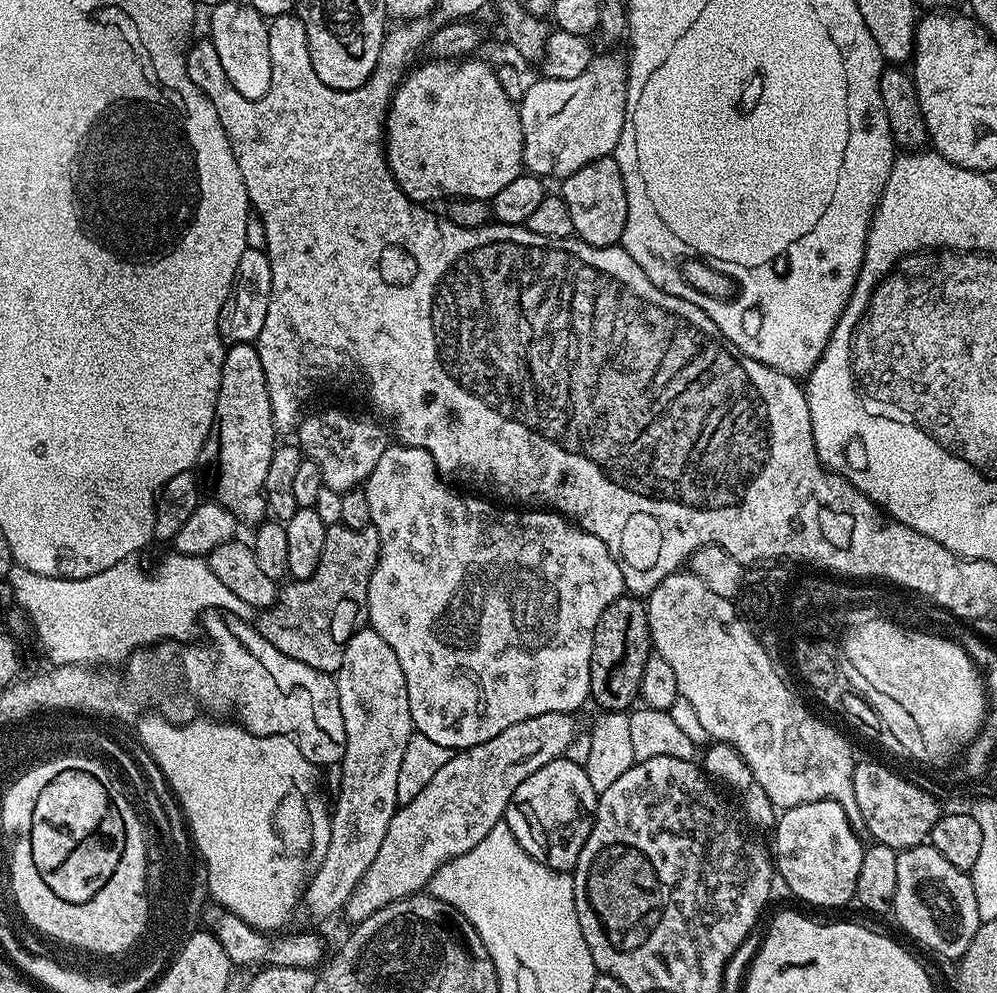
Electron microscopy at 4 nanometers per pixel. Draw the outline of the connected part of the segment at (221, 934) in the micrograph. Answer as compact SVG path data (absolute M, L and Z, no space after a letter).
M219 906L209 907L203 913L202 920L210 929L212 935L218 938L218 942L222 942L222 950L226 950L226 958L230 958L233 966L256 964L255 966L271 966L274 968L315 969L325 959L323 942L318 937L311 936L308 932L296 932L293 936L277 935L275 937L277 940L272 941L273 937L269 933L260 932L254 926L242 922L242 918L238 918L238 914L226 912Z

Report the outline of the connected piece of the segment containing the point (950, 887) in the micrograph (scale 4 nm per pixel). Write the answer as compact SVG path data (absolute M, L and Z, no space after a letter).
M925 842L897 851L898 890L894 890L892 912L900 928L925 944L932 952L952 962L959 961L966 954L974 934L978 934L981 920L978 918L978 901L974 898L974 886L969 873L958 870Z

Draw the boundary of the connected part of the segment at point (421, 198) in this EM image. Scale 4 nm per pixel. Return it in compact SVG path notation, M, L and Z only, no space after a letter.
M481 58L429 59L423 63L417 63L405 75L403 82L397 84L396 92L392 95L392 103L388 106L386 139L384 141L384 150L388 157L388 169L392 171L392 176L398 182L400 189L418 204L427 205L428 200L445 199L444 201L447 201L449 198L491 201L492 197L498 194L498 190L506 190L506 186L510 186L510 182L514 182L514 178L518 178L525 171L524 131L522 130L517 101L506 98L506 90L502 90L502 82L498 82L496 68Z

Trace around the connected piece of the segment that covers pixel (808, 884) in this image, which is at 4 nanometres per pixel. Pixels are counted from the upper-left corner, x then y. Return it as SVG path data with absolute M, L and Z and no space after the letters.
M833 800L806 802L802 806L783 809L774 825L776 832L776 848L774 844L774 868L784 879L784 884L800 900L813 904L816 908L840 908L847 900L856 895L858 870L862 866L862 854L865 845L860 844L861 837L850 826L846 818L846 810Z

